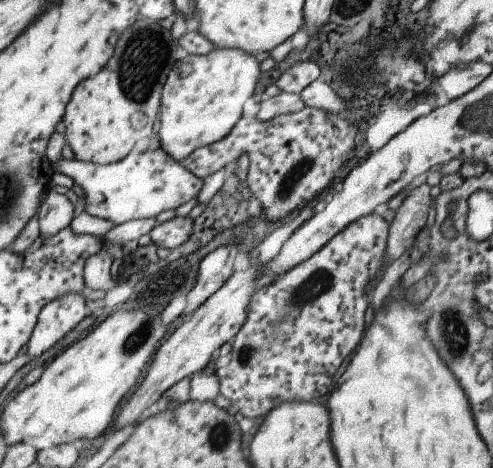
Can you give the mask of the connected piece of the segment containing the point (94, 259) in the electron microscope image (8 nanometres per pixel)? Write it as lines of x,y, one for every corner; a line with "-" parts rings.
104,247
84,262
82,280
86,291
103,293
113,288
115,284
110,275
111,263
112,260
105,253

